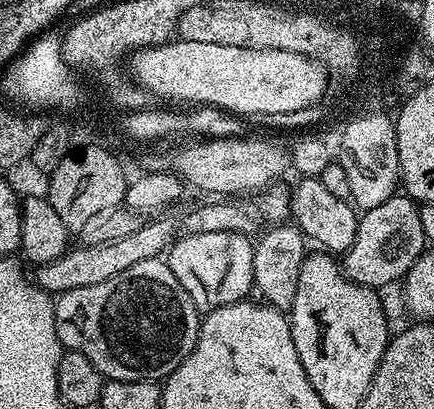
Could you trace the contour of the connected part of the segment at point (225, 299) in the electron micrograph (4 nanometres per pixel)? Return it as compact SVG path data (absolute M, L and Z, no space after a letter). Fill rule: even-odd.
M238 232L185 233L173 241L166 261L178 284L194 300L201 311L217 310L226 304L245 301L253 293L254 242L247 234Z

